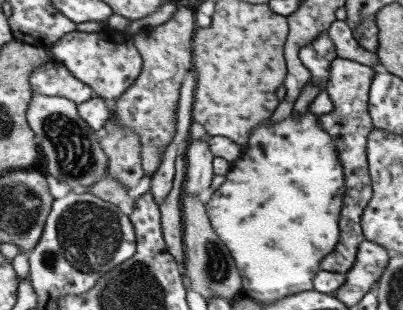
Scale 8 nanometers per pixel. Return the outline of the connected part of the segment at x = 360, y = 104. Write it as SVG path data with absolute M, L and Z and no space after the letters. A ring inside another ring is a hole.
M337 56L329 66L329 78L323 94L333 103L333 110L319 115L316 119L321 124L321 129L333 138L333 147L343 171L345 192L340 210L341 218L338 220L338 241L334 249L320 260L319 270L346 273L355 262L358 244L364 239L360 217L372 195L365 142L373 129L373 124L367 106L369 85L376 73L377 71L370 67Z

